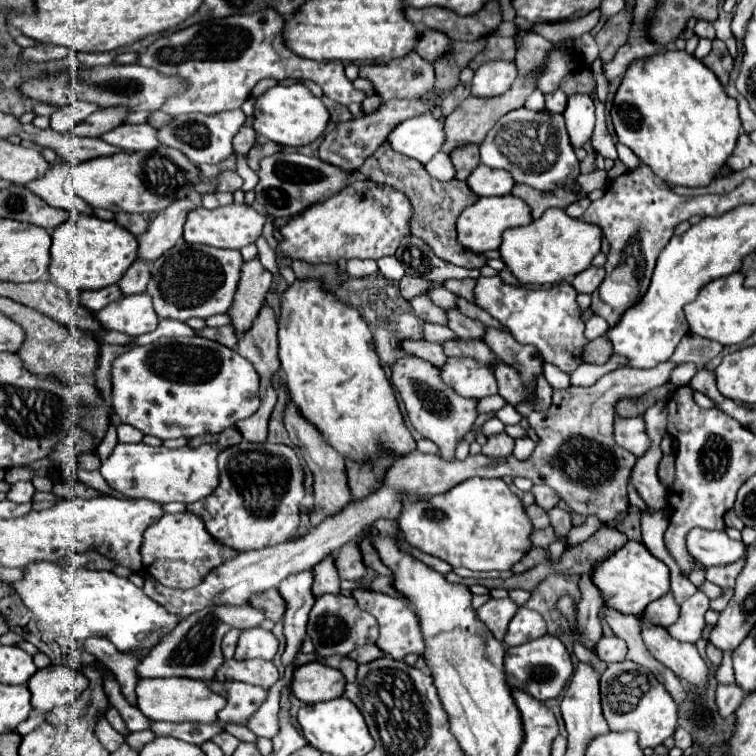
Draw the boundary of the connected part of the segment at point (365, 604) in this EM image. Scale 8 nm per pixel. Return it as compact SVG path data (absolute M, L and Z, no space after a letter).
M354 590L352 594L354 594L356 602L360 604L360 608L364 608L366 612L370 612L378 620L378 624L380 624L380 638L378 638L376 646L382 652L386 652L394 660L402 660L410 652L422 656L422 652L424 652L424 640L422 640L422 632L418 628L418 618L416 618L416 614L412 612L412 608L404 600L388 596L384 592L372 592L372 590Z

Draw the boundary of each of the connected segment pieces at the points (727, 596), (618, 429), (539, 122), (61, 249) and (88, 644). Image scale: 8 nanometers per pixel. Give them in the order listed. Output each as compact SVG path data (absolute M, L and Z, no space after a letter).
M732 588L724 589L723 595L721 597L710 602L710 608L716 612L721 612L722 610L724 610L724 608L726 608L732 596L733 596Z
M620 418L614 420L614 440L622 448L630 450L634 456L642 456L650 448L650 438L644 432L644 420L638 418Z
M518 108L504 114L480 144L480 160L490 168L502 168L510 172L516 184L526 184L540 192L560 186L572 188L580 176L580 162L568 140L564 116L546 110L532 112Z
M70 214L52 234L50 248L50 282L70 290L72 294L84 290L100 290L116 284L130 264L136 260L138 240L116 222L100 220L88 214Z
M88 638L84 642L84 650L94 654L116 676L124 698L128 700L130 706L136 706L134 688L136 688L136 682L138 682L136 668L140 664L140 660L136 660L136 656L132 656L132 654L128 656L124 652L118 652L114 648L114 644L104 640L104 638Z

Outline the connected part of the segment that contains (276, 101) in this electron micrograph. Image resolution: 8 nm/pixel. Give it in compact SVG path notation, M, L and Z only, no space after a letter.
M274 86L256 98L254 104L254 124L252 128L266 140L278 142L282 146L304 146L314 142L326 128L330 114L320 98L316 98L306 86Z

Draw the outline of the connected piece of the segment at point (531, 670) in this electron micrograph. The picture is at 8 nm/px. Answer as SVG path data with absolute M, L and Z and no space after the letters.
M544 634L542 638L508 648L506 656L504 656L504 670L506 670L506 680L512 688L524 690L530 696L534 696L536 700L546 702L546 700L560 696L560 692L564 690L566 682L570 680L570 676L574 672L574 666L572 666L566 646L560 642L560 638L552 636L552 634Z

